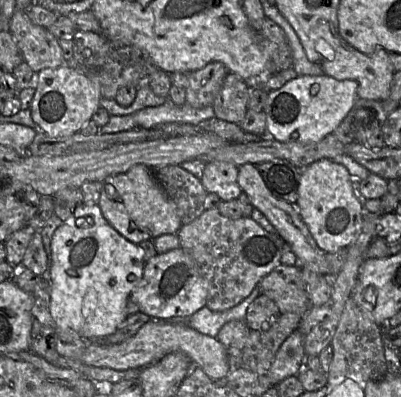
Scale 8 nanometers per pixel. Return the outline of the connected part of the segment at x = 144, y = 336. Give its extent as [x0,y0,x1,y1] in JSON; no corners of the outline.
[80,320,229,380]

